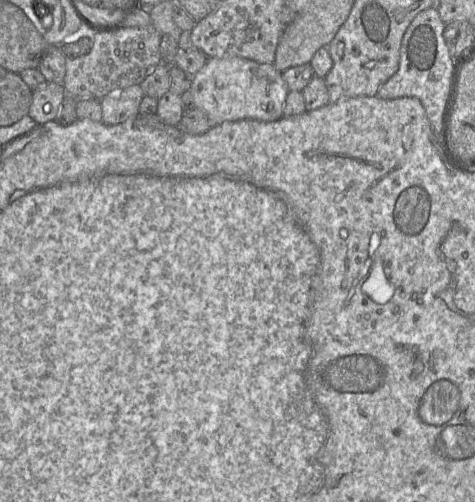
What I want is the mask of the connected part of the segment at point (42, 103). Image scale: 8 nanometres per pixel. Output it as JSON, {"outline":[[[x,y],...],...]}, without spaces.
{"outline":[[[46,82],[32,93],[29,115],[38,125],[55,120],[68,93],[63,85]]]}

